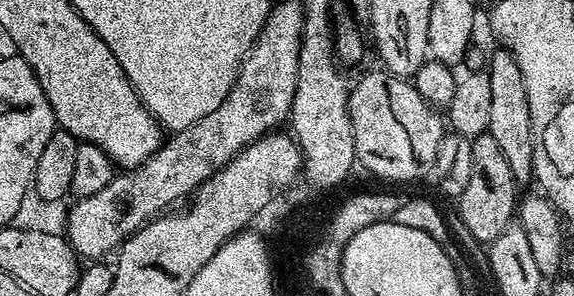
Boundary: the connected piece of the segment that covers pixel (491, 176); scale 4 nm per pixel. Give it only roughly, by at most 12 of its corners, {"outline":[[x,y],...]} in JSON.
{"outline":[[490,134],[473,136],[474,172],[456,199],[466,231],[496,241],[516,215],[516,184]]}

